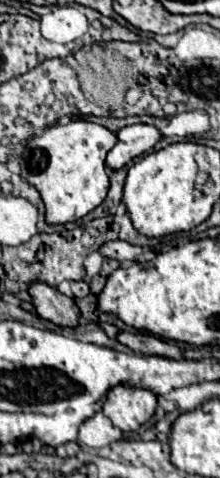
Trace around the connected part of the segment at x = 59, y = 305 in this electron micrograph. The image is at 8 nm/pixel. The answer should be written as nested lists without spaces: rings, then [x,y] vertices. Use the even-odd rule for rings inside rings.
[[[31,284],[29,294],[33,298],[33,306],[37,314],[57,326],[71,326],[75,328],[79,324],[81,312],[73,298],[63,296],[57,288],[51,288],[47,284]]]

